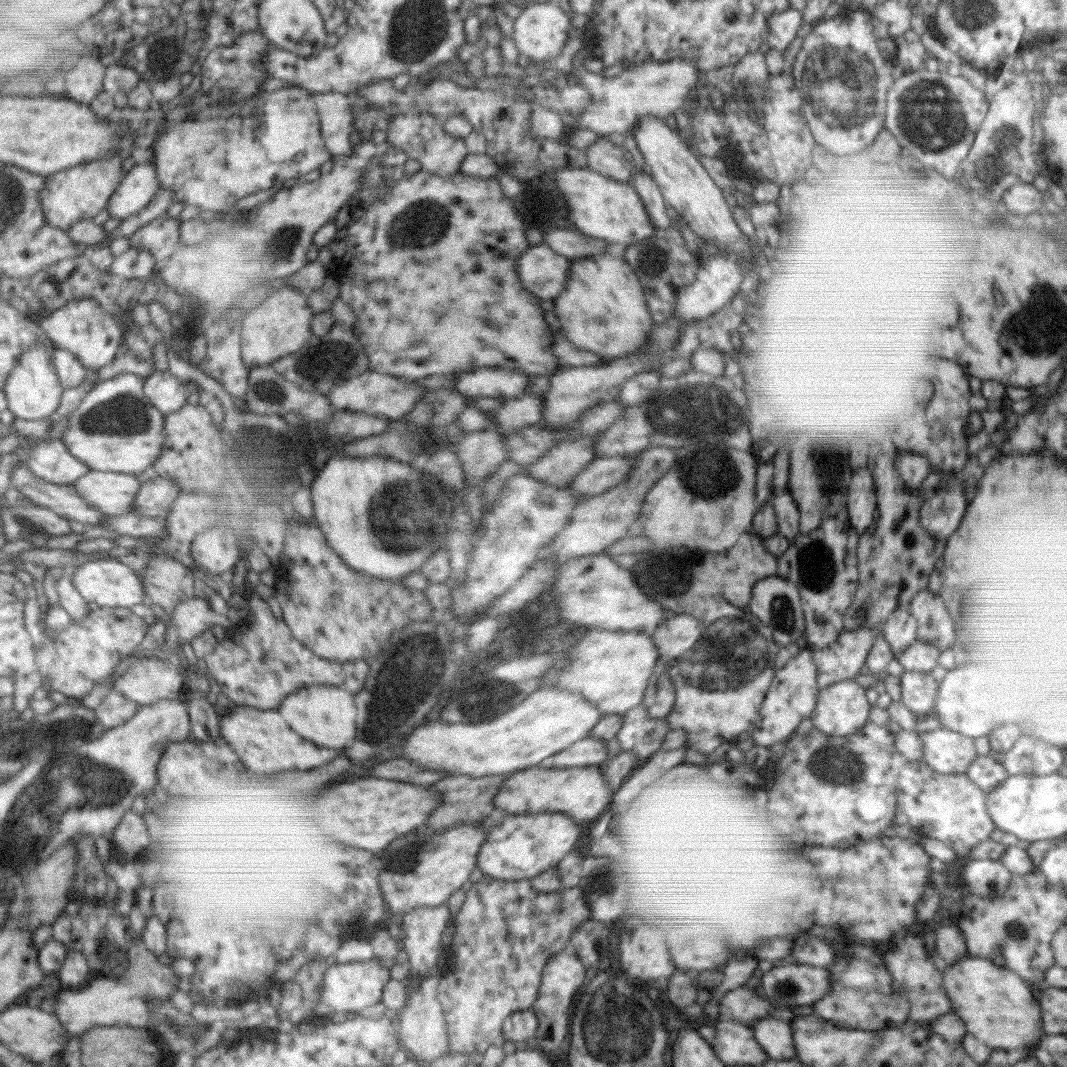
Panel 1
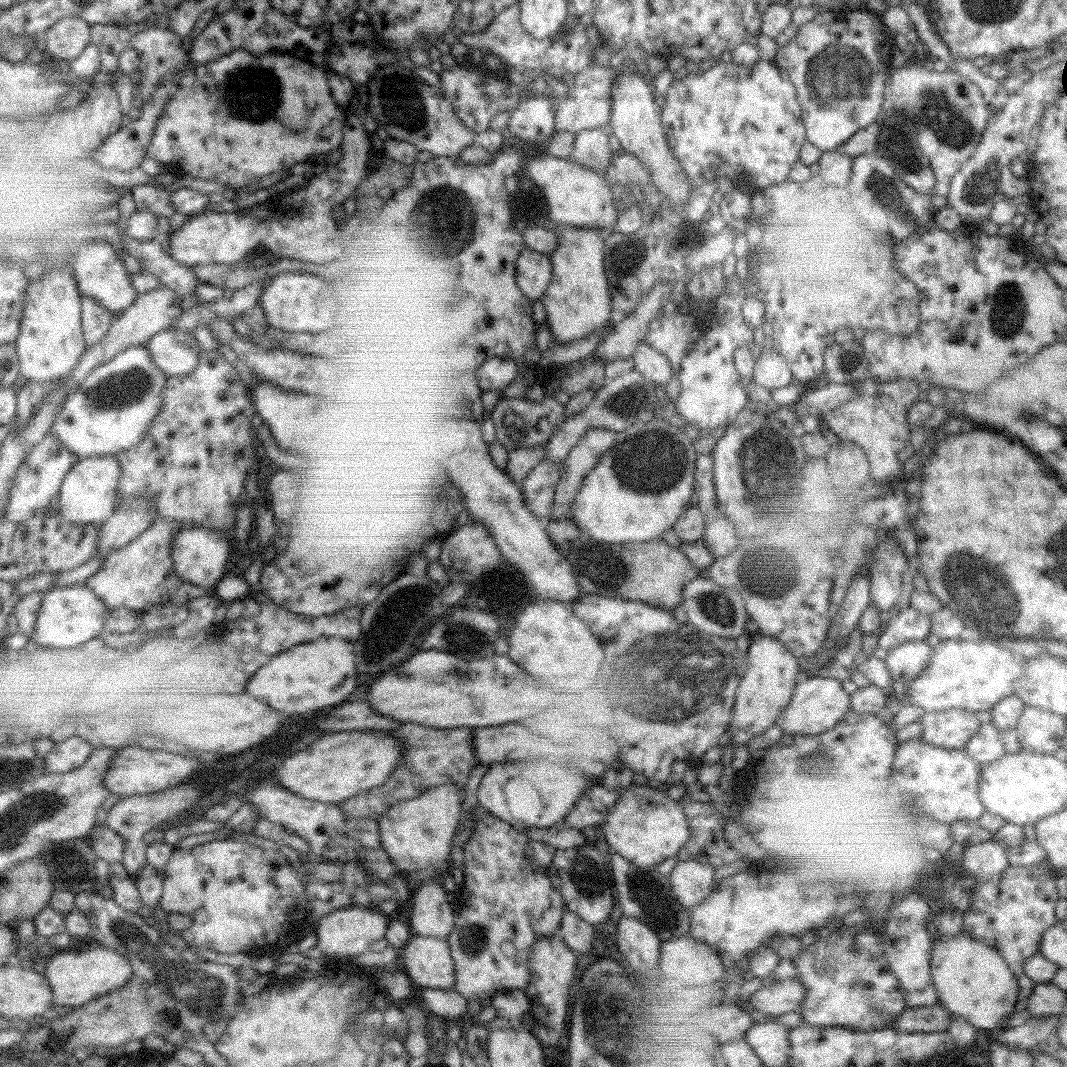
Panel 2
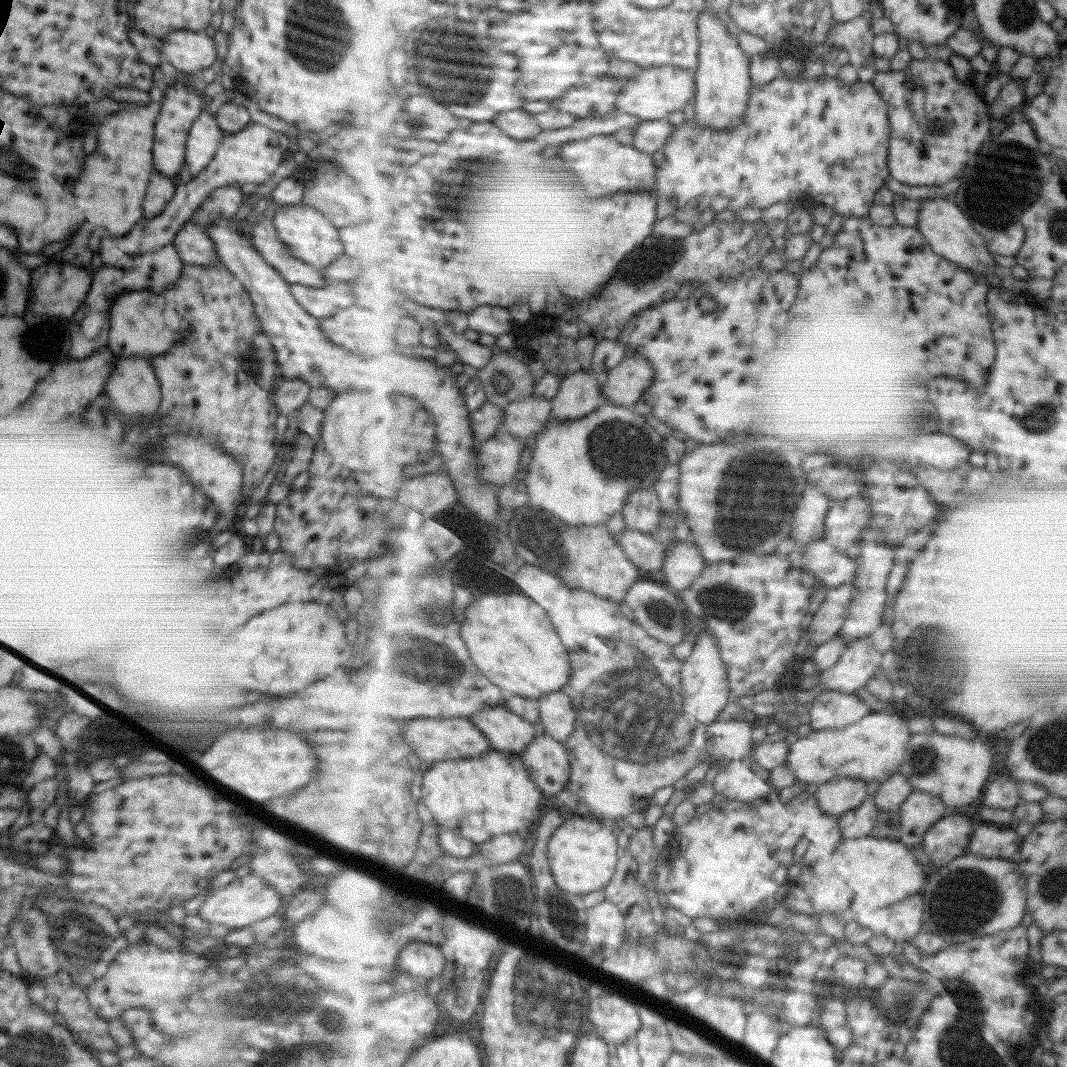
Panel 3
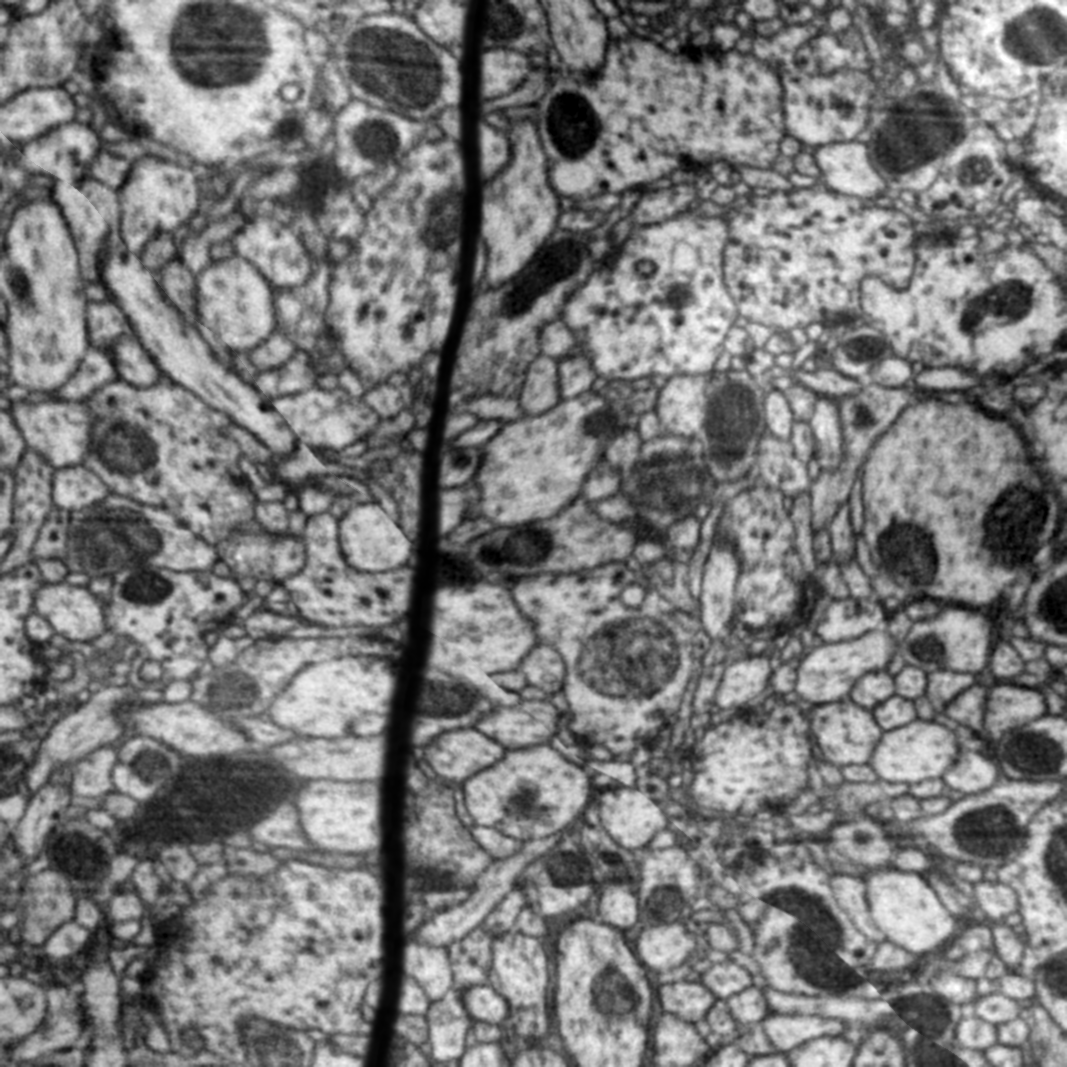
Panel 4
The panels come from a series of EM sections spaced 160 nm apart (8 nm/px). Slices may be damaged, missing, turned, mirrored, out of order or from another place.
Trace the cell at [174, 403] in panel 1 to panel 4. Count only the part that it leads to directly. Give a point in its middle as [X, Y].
[134, 365]

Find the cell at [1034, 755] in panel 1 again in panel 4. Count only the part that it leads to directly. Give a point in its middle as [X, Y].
[941, 688]

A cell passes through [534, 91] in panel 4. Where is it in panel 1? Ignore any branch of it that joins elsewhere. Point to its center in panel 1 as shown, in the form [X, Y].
[423, 258]

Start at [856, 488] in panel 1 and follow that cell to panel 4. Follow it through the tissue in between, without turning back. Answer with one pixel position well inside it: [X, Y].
[779, 416]

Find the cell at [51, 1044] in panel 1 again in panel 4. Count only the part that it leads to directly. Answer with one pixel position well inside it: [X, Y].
[8, 1009]

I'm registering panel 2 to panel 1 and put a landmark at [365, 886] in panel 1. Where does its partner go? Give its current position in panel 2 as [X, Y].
[370, 826]

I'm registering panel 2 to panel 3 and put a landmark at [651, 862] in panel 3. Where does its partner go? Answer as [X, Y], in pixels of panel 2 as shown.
[718, 809]

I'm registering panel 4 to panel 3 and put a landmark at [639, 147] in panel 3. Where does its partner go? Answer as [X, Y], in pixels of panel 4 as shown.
[528, 136]

